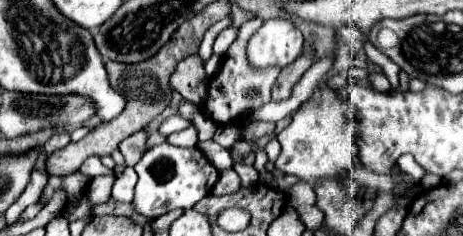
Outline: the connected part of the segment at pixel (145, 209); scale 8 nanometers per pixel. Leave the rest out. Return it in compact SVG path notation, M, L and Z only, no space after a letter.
M160 143L148 149L142 159L134 165L138 173L138 183L134 189L134 211L146 219L156 219L172 209L190 209L198 203L216 183L216 167L208 163L198 147L174 147L170 143Z

